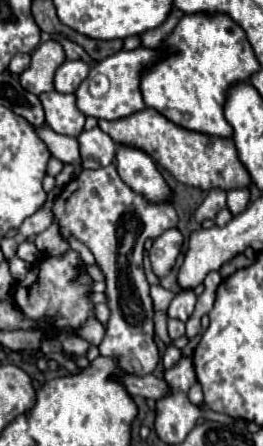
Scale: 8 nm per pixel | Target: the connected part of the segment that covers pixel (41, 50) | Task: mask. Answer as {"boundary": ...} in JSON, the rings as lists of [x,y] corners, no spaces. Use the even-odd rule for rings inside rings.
{"boundary":[[[47,40],[31,54],[31,66],[19,76],[19,84],[31,94],[43,94],[53,90],[55,70],[65,60],[63,48],[55,40]]]}

